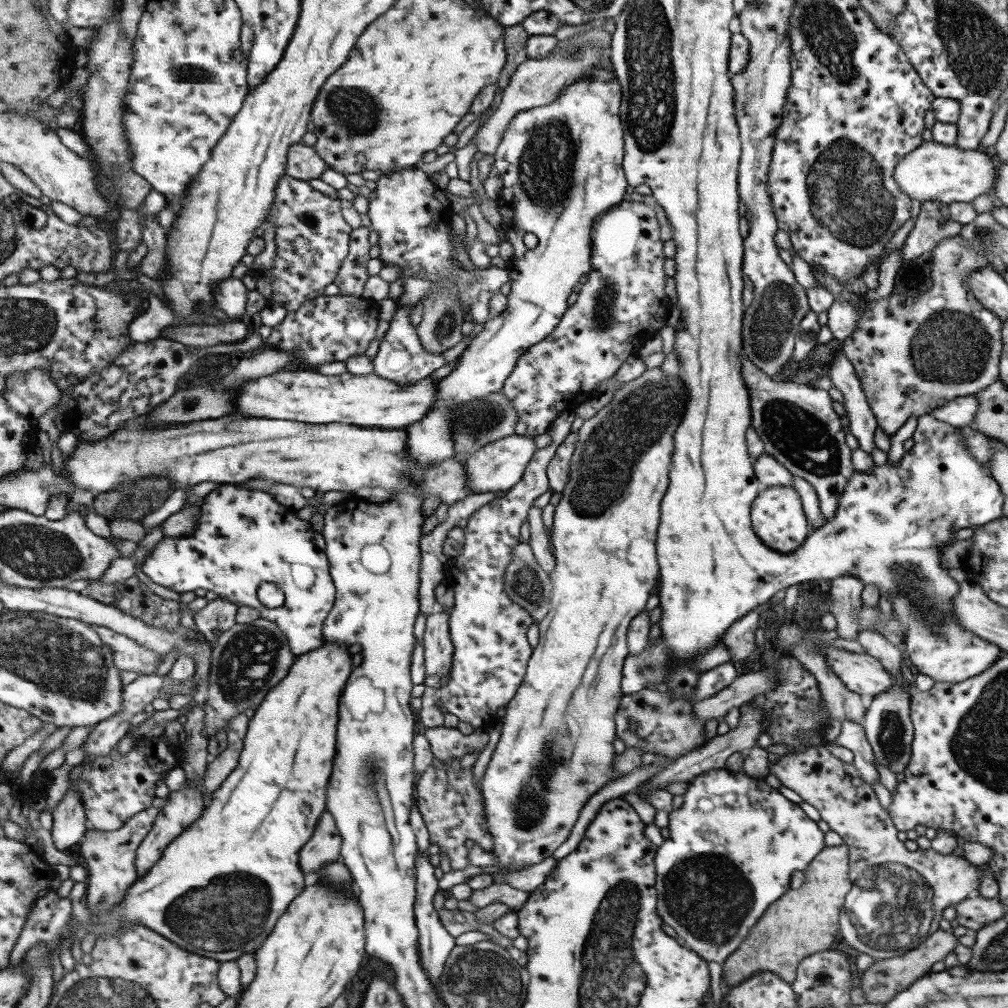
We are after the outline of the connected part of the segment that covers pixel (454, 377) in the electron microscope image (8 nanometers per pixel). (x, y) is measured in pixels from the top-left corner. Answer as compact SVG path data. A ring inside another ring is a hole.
M596 68L592 74L582 76L582 78L579 78L573 84L563 88L562 93L553 102L532 108L531 110L518 112L517 114L514 114L513 118L508 122L508 127L504 132L504 136L500 139L499 144L496 146L493 153L493 169L496 171L501 181L501 190L496 200L496 208L501 217L499 231L505 235L506 241L513 248L513 254L507 261L506 267L509 273L509 282L511 282L509 295L506 297L505 310L503 310L503 313L499 314L499 317L492 317L491 320L487 320L483 323L483 329L471 339L469 346L459 355L458 363L455 368L453 368L451 373L445 378L439 380L440 396L438 396L438 402L434 404L434 408L430 410L430 414L425 416L422 422L412 424L411 427L407 428L407 432L410 436L410 442L408 442L408 445L410 446L410 457L413 457L420 467L425 468L428 464L436 465L437 463L450 459L456 455L456 452L454 451L454 416L458 411L458 406L468 403L471 399L478 399L479 397L484 397L492 392L501 390L506 379L514 371L518 356L521 356L530 346L543 340L543 338L555 328L559 319L561 319L561 316L565 313L567 308L567 298L569 298L573 286L577 284L581 276L589 273L589 270L591 269L590 233L593 221L597 216L602 215L612 206L623 201L623 194L625 194L625 188L627 188L628 185L621 166L624 150L622 139L623 129L621 122L619 122L620 96L620 86L611 69L606 70L606 68ZM525 234L533 234L537 237L537 245L533 250L528 250L525 247L525 244L523 244L522 238Z

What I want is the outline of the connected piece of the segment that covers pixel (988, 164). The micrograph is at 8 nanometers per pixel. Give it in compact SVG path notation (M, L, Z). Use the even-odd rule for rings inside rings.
M933 141L922 142L915 150L906 154L893 170L893 178L901 192L910 199L969 203L979 194L990 193L996 181L996 161L982 149L967 150L955 145L945 146Z

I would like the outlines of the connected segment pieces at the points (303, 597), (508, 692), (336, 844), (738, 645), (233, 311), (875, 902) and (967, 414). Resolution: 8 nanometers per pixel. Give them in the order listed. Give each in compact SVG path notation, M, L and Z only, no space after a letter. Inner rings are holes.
M223 483L219 488L216 488L211 494L206 496L205 502L202 504L201 519L199 519L199 524L196 526L196 531L193 532L193 534L182 534L181 536L163 538L163 540L158 543L158 547L153 548L146 558L146 561L142 565L142 572L152 582L155 582L155 584L170 588L177 593L199 590L199 588L206 590L211 589L219 598L225 598L225 600L238 604L240 607L252 606L258 608L261 611L263 618L272 620L283 629L283 632L287 635L288 641L291 643L292 651L295 656L298 657L299 655L319 648L325 642L323 620L325 620L325 618L329 616L329 612L334 609L333 606L335 606L337 596L337 588L330 568L330 557L326 553L326 540L324 534L313 530L310 527L309 521L299 519L297 509L281 504L274 496L271 496L271 493L268 491L243 489L233 485L233 483ZM264 582L275 582L275 584L280 584L280 587L286 594L286 601L283 608L271 609L261 604L261 601L257 596L257 591Z
M571 409L559 413L544 432L550 437L548 445L532 454L533 459L527 463L519 482L502 497L481 505L462 524L465 540L456 558L457 571L451 582L454 590L454 605L450 612L450 633L454 642L452 679L443 688L426 686L418 713L426 729L443 726L443 711L457 716L459 722L465 722L475 730L486 728L493 723L495 708L509 703L517 694L517 686L522 684L526 661L532 653L525 631L533 622L504 591L504 572L533 499L549 489L546 464L570 433L574 416Z
M326 809L318 828L302 850L302 871L309 879L314 872L329 863L341 861L342 834L335 822L335 817Z
M754 609L727 627L722 636L722 643L728 648L732 663L743 662L755 650L754 634L757 624L759 624L759 609Z
M231 278L212 285L212 287L216 306L227 314L228 319L240 319L242 316L246 316L249 290L243 284L243 280Z
M824 746L807 748L803 754L791 753L781 756L777 758L773 764L768 764L768 772L775 776L775 778L779 779L781 786L792 790L795 792L795 794L797 794L797 796L799 796L799 798L801 798L801 800L807 802L807 804L811 804L811 806L813 806L813 808L819 812L820 819L823 820L823 822L826 822L827 826L842 838L842 843L847 848L848 877L851 886L850 890L846 892L846 898L845 902L842 904L841 914L838 915L838 936L843 939L847 945L851 946L855 952L868 954L871 958L879 960L902 954L908 949L912 949L918 944L921 944L921 942L923 942L928 935L938 929L937 922L941 919L941 911L944 908L947 908L947 906L954 906L958 902L961 902L963 899L975 893L975 890L980 882L979 878L981 878L981 875L983 875L981 874L981 870L979 870L976 865L971 865L969 860L963 858L963 856L957 857L953 854L941 855L931 850L931 848L925 851L917 849L914 852L909 852L909 850L906 850L903 842L899 841L897 837L895 837L897 831L896 827L892 823L892 820L885 809L879 805L871 786L867 786L867 784L865 784L865 782L859 778L859 774L857 774L855 767L851 763L843 763L841 760L837 760L835 756L831 756L831 754L827 752Z
M973 395L956 396L934 408L929 415L954 427L971 426L978 409L978 400Z

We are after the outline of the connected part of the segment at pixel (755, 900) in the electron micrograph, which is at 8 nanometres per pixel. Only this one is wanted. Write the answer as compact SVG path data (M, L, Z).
M722 768L708 770L703 775L698 775L687 783L687 789L683 794L683 803L675 810L668 813L669 837L660 845L655 856L654 865L654 889L656 890L656 913L662 922L673 928L673 932L685 942L685 946L691 949L704 961L721 964L731 952L742 942L750 928L754 926L759 917L765 912L765 908L777 900L779 896L789 888L789 876L793 870L802 871L811 860L815 858L825 847L824 833L820 832L817 823L809 819L797 803L785 799L779 790L768 786L763 779L752 779L742 771L727 772Z

